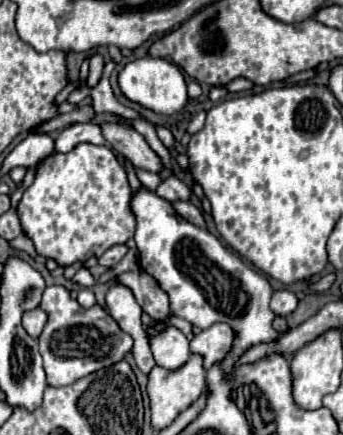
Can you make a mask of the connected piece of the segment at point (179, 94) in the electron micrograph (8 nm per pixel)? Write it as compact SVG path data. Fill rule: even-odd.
M141 57L141 59L129 61L119 73L119 87L129 101L133 101L145 109L151 109L155 113L161 113L161 115L173 115L173 113L181 111L189 99L183 73L179 71L179 67L175 63L171 63L167 59Z

